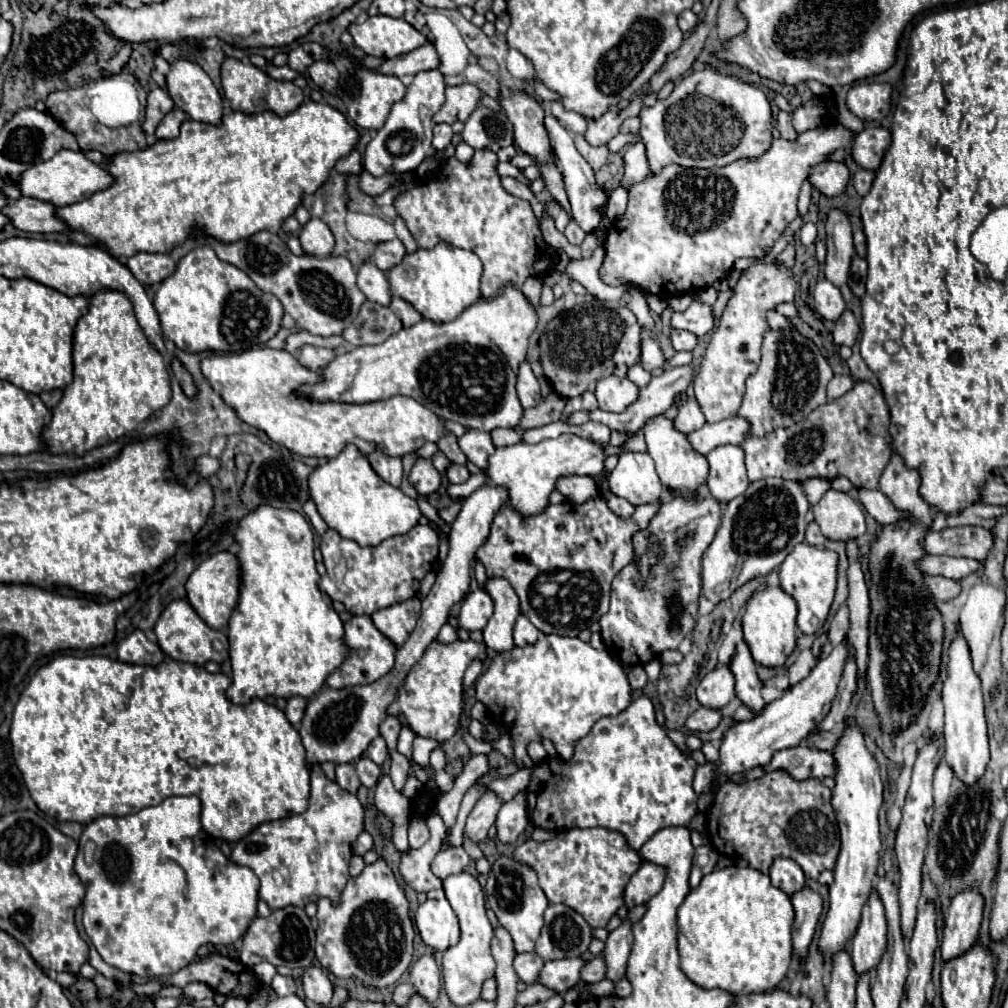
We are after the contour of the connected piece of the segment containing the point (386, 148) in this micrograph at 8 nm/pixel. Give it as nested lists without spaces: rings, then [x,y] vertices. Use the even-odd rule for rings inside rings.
[[[437,69],[421,71],[415,75],[415,81],[407,87],[405,97],[393,105],[389,119],[365,149],[363,167],[367,173],[371,173],[373,177],[381,177],[383,173],[415,171],[425,157],[435,153],[431,145],[433,115],[443,107],[445,101],[443,91],[445,91],[445,81]]]

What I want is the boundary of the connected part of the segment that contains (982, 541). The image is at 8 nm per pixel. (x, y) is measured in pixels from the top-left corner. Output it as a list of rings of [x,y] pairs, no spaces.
[[[947,527],[941,533],[929,533],[929,537],[925,537],[925,551],[929,555],[971,557],[985,561],[993,543],[993,531],[981,527]]]

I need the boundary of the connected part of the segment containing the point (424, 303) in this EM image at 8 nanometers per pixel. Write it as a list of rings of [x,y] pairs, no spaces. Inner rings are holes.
[[[439,243],[433,249],[417,249],[415,253],[405,255],[399,265],[387,271],[387,277],[391,295],[409,301],[425,319],[433,323],[449,323],[481,297],[481,273],[483,265],[473,251]]]

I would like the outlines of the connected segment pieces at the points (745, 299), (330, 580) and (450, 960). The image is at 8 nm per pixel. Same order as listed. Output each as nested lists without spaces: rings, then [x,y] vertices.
[[[759,261],[757,265],[749,267],[739,279],[735,295],[729,299],[727,309],[719,319],[719,327],[711,335],[701,369],[693,379],[695,399],[699,401],[701,411],[709,423],[723,421],[739,411],[745,393],[745,377],[749,377],[749,373],[755,373],[761,361],[761,341],[765,331],[769,331],[765,313],[769,309],[775,309],[777,303],[793,301],[795,291],[797,281],[793,279],[791,269],[779,267],[775,263],[765,265],[763,261]]]
[[[415,525],[409,533],[385,539],[375,547],[359,547],[329,529],[321,539],[321,553],[327,575],[321,577],[319,589],[333,601],[341,601],[351,615],[373,615],[379,609],[407,601],[405,575],[409,575],[409,593],[417,595],[423,577],[437,561],[439,535],[429,525]]]
[[[461,871],[459,875],[449,875],[443,879],[443,891],[447,901],[451,903],[453,911],[457,913],[459,925],[461,925],[461,939],[457,945],[449,947],[443,953],[443,979],[445,979],[445,991],[453,1005],[465,1007],[479,999],[481,985],[485,979],[495,975],[495,961],[491,957],[491,939],[493,939],[493,927],[485,913],[485,897],[483,889],[475,875]]]

